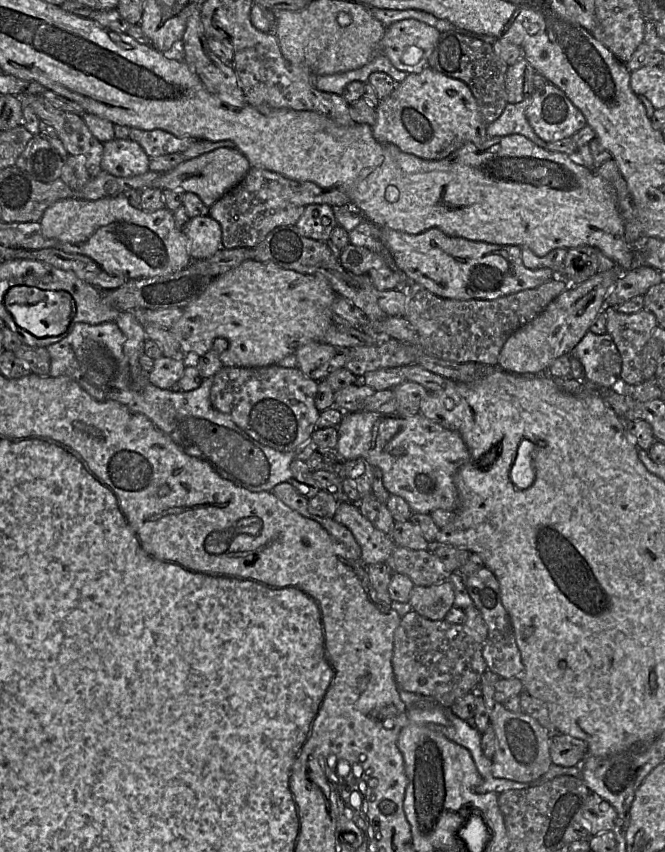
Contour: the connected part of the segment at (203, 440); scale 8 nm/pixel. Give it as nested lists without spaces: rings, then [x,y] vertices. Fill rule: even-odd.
[[[115,322],[98,325],[77,323],[65,338],[47,347],[51,358],[49,375],[67,377],[77,382],[98,401],[114,400],[125,405],[132,412],[145,415],[188,455],[206,461],[222,478],[239,487],[251,492],[271,491],[277,484],[289,481],[290,464],[295,459],[294,452],[281,452],[261,444],[238,427],[229,415],[215,409],[210,400],[213,377],[203,379],[200,387],[187,392],[160,389],[150,382],[142,390],[135,390],[131,386],[128,359],[123,352],[124,342],[125,336]]]

